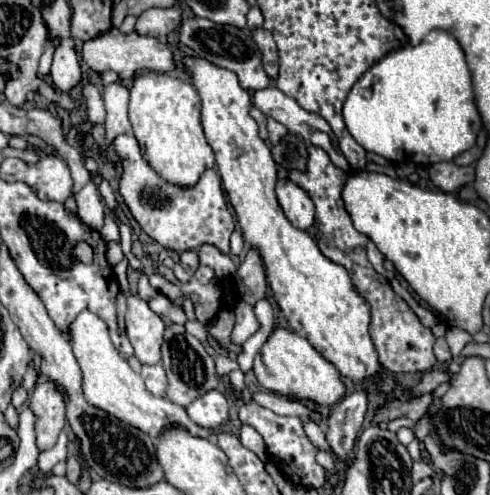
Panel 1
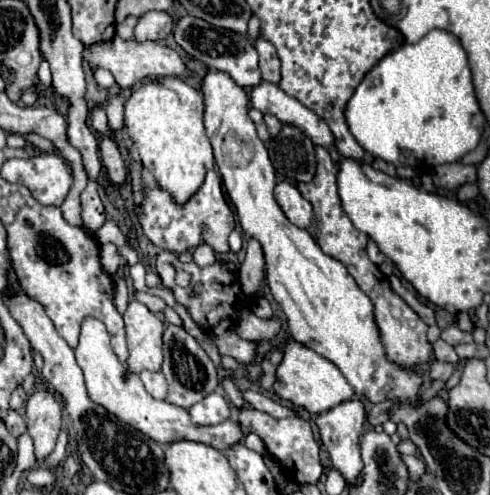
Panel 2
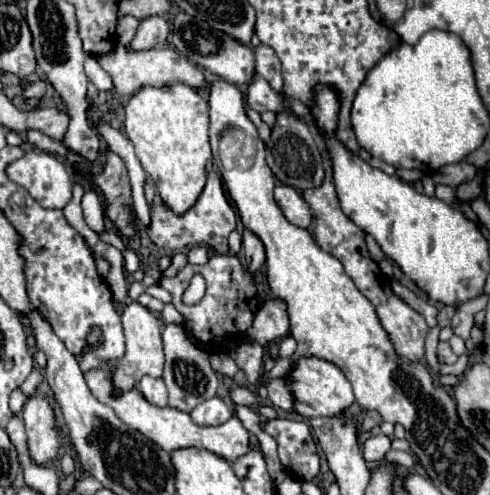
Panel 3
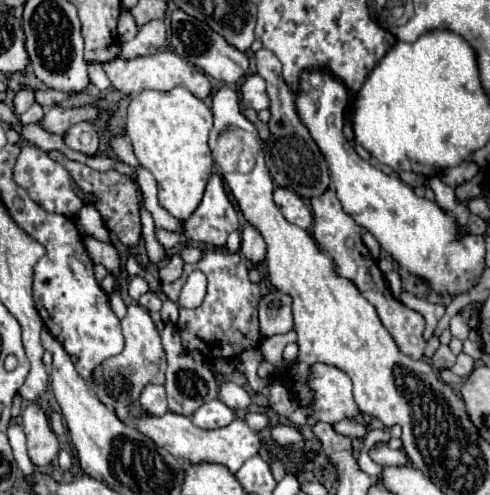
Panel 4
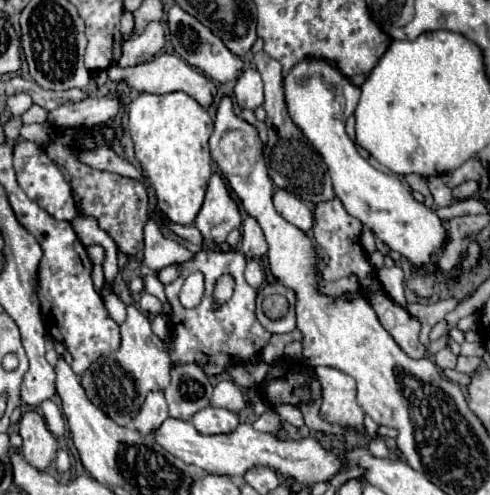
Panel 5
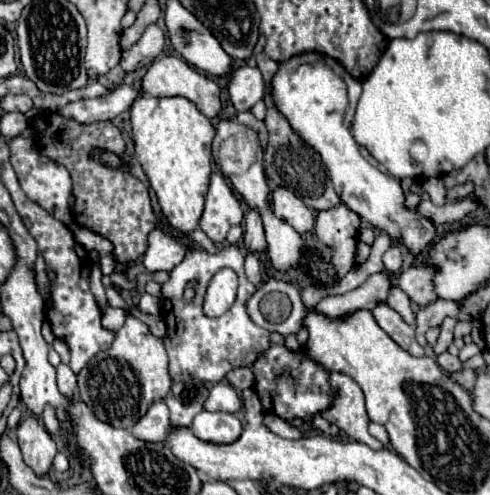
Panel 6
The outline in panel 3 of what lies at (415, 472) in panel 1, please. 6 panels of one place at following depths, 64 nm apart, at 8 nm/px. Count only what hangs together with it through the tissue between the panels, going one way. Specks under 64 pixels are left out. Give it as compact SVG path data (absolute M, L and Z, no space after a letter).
M392 450L392 452L386 454L386 458L388 458L390 462L396 462L396 464L398 464L400 468L404 468L404 470L412 470L412 468L416 466L414 456L408 454L408 452L396 452L396 450Z

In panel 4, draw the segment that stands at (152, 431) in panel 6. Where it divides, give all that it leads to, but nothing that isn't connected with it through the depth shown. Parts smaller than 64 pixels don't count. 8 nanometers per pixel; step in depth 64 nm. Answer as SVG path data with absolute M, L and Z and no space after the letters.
M146 384L144 392L140 394L140 408L148 414L164 414L168 410L166 390L160 384Z

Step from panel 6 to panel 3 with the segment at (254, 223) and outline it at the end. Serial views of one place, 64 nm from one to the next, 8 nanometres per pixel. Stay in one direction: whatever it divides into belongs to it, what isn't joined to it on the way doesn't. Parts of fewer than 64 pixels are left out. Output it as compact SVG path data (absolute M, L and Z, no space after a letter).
M244 230L242 234L242 246L244 246L244 258L246 258L246 272L254 278L264 266L264 246L248 230Z

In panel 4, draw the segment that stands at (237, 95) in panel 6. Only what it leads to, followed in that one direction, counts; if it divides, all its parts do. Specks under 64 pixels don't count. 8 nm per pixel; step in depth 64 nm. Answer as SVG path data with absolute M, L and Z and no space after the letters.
M248 74L242 88L242 106L244 108L254 108L258 110L268 110L268 94L266 94L266 84L264 78L258 74Z

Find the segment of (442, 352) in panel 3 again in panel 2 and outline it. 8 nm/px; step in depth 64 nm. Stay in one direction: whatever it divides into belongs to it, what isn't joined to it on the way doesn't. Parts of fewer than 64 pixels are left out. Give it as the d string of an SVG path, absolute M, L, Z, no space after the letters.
M438 338L436 342L434 342L434 356L436 356L436 360L440 360L440 362L458 362L458 356L456 356L456 352L454 352L454 348L450 346L450 344L446 344L442 338Z

